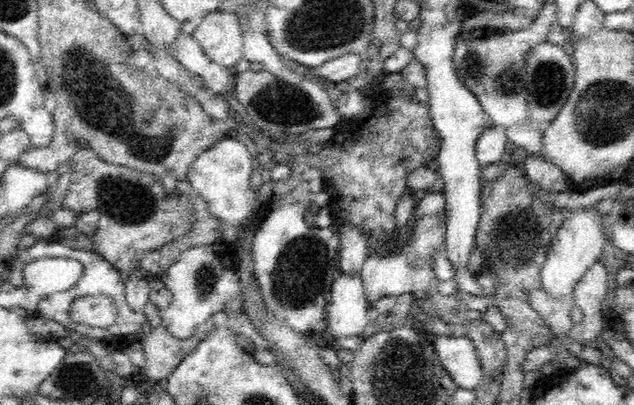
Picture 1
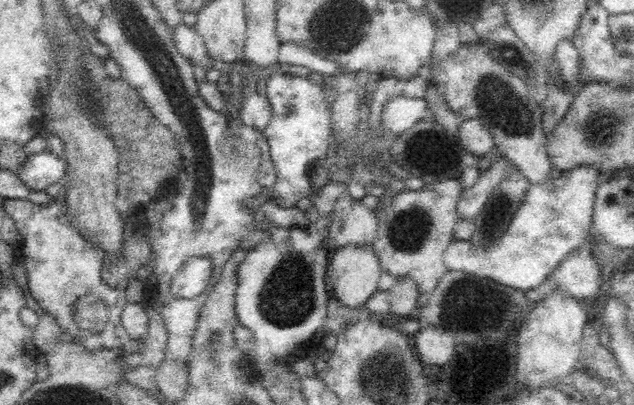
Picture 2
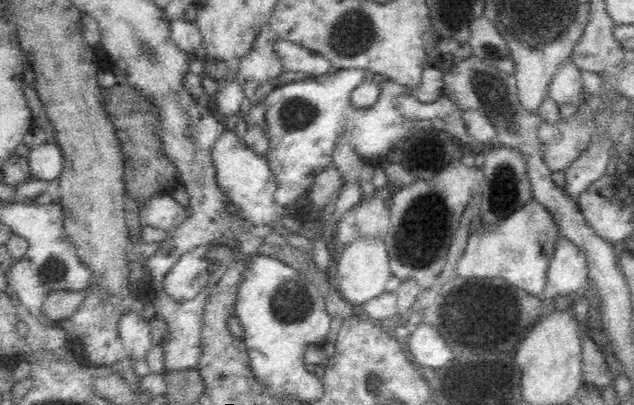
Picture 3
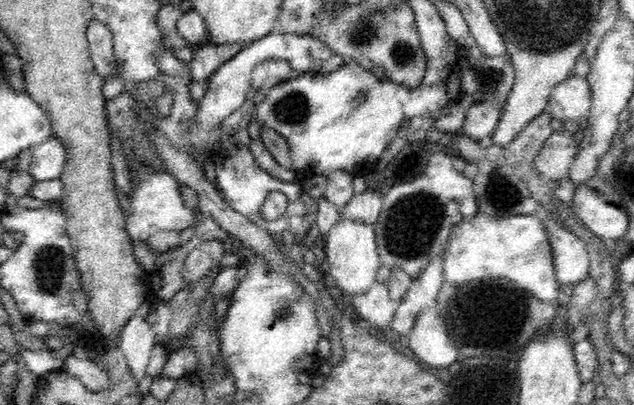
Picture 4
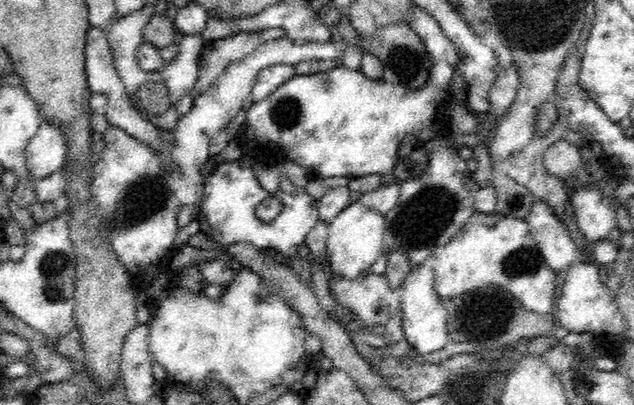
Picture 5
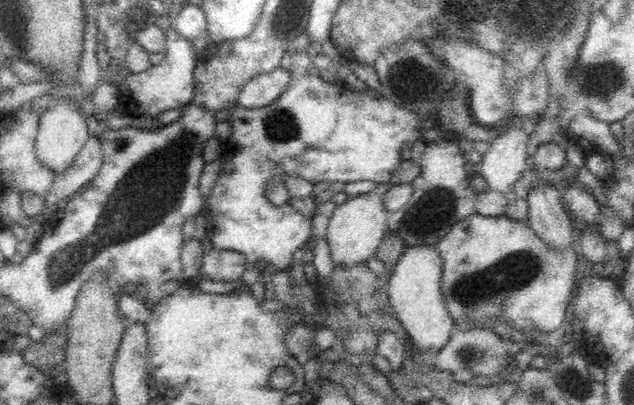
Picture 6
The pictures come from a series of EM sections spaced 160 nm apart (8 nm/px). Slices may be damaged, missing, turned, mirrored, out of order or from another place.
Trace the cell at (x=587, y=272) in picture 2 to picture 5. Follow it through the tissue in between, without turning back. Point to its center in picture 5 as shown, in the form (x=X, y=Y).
(x=551, y=237)

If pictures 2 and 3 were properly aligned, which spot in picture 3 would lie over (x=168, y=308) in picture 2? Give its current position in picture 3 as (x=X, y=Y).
(x=170, y=305)

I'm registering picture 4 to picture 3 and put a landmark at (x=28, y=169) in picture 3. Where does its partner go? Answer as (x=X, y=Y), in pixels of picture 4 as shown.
(x=28, y=171)

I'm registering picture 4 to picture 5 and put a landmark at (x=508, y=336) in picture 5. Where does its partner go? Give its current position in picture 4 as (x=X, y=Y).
(x=516, y=338)

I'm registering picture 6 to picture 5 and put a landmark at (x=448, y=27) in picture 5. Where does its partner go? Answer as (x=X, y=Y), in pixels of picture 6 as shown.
(x=436, y=25)

